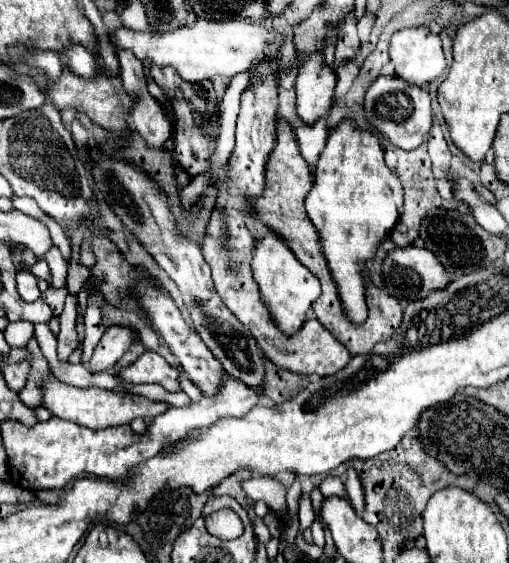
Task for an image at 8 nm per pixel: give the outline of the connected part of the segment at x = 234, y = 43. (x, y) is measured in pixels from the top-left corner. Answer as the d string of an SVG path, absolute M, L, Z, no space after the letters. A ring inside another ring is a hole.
M202 17L196 19L194 25L176 27L166 33L136 33L132 29L118 29L108 33L108 39L114 49L128 49L146 65L174 67L176 73L186 81L212 79L220 73L232 77L236 73L248 71L254 63L262 61L264 57L272 57L276 61L280 55L280 33L274 29L268 29L264 25L250 25L244 21L214 21Z

